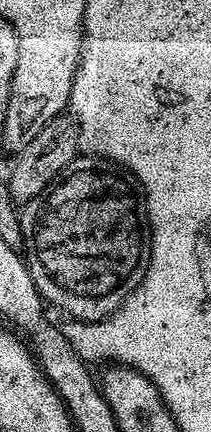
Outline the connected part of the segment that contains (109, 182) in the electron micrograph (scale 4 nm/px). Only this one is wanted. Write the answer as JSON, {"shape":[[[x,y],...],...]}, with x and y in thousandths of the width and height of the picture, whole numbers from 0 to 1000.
{"shape":[[[389,356],[299,389],[289,407],[199,451],[171,451],[152,465],[114,472],[95,481],[90,495],[114,553],[109,597],[118,618],[137,625],[137,641],[218,704],[237,713],[275,711],[280,718],[313,720],[332,729],[322,734],[332,741],[474,748],[512,729],[559,720],[597,688],[678,650],[678,641],[697,632],[697,613],[716,604],[716,567],[725,565],[706,523],[706,477],[687,472],[687,442],[668,435],[664,419],[616,396],[592,394],[573,380],[540,377],[531,368],[469,368],[436,359]]]}

